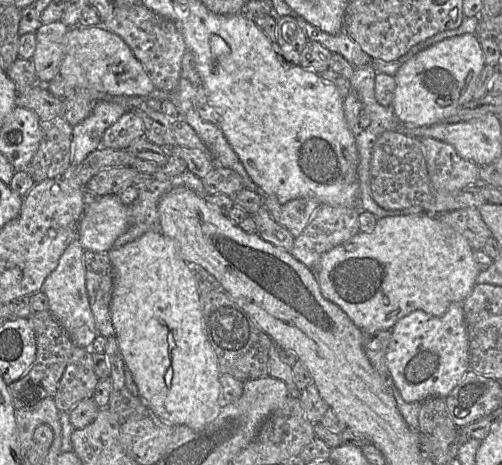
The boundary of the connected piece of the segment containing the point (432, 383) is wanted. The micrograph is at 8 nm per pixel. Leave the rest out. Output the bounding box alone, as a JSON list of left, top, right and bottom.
[386,302,470,402]

